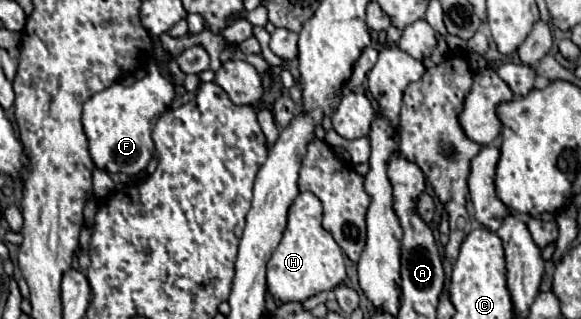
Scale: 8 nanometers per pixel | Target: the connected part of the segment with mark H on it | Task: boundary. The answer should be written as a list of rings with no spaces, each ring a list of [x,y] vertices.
[[[311,191],[301,193],[291,205],[287,231],[267,263],[267,289],[281,303],[301,303],[321,291],[335,289],[345,279],[345,255],[333,235],[323,229],[321,219],[323,205]]]

